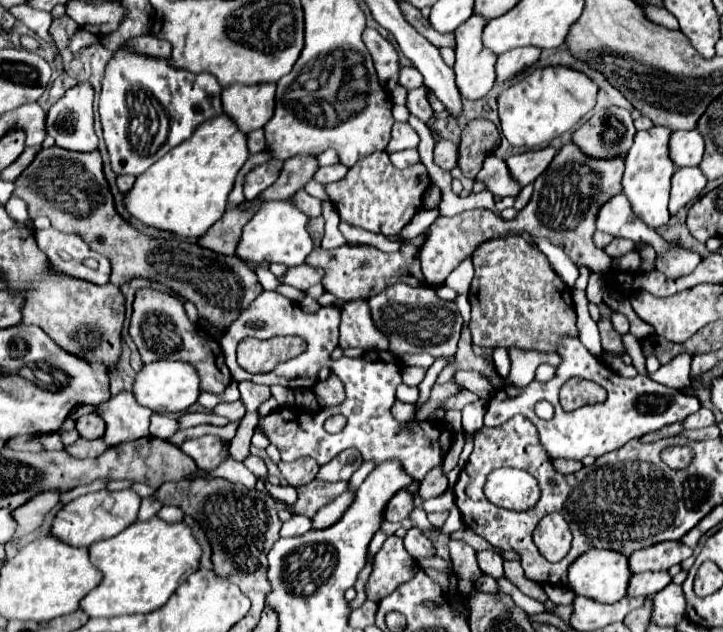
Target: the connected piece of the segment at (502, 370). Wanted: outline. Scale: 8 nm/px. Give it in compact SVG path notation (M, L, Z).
M496 348L494 350L494 364L496 364L496 372L506 378L510 372L510 356L506 348Z

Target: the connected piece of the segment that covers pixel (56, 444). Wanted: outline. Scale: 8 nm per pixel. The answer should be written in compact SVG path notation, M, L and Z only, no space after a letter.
M52 432L52 434L46 434L46 436L40 436L40 442L46 450L62 450L64 444L60 440L60 434L58 432Z

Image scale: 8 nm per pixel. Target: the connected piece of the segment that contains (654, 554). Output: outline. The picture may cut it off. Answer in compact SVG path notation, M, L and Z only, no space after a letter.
M662 542L662 544L654 544L642 550L636 550L628 560L630 560L630 572L638 574L638 572L662 572L668 570L674 564L680 564L682 560L686 560L688 556L692 556L692 550L686 548L682 542Z

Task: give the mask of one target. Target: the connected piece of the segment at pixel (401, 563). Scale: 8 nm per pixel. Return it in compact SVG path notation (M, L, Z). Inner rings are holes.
M390 536L380 552L374 556L372 574L366 584L366 596L372 602L380 602L384 596L394 592L406 580L412 580L418 572L416 560L404 550L402 538Z

